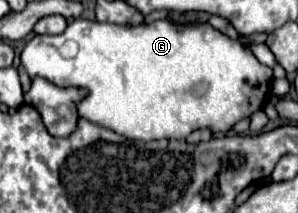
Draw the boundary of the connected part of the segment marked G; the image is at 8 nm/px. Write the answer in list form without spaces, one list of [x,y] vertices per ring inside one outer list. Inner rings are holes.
[[[76,18],[74,22],[68,24],[68,28],[62,32],[62,34],[56,34],[56,36],[40,36],[36,34],[28,44],[26,48],[22,50],[20,54],[20,64],[22,68],[26,70],[26,74],[30,78],[46,78],[50,80],[52,84],[56,86],[82,86],[88,90],[88,96],[80,102],[78,106],[78,112],[82,118],[88,118],[90,122],[94,124],[100,124],[104,128],[110,128],[126,138],[132,138],[132,140],[160,140],[160,138],[186,138],[188,134],[192,134],[194,130],[200,130],[200,128],[210,128],[214,130],[216,134],[224,134],[228,130],[232,130],[232,126],[254,114],[256,110],[260,110],[270,94],[270,84],[272,84],[272,70],[264,64],[260,64],[256,60],[256,56],[252,54],[250,48],[242,46],[240,42],[236,40],[230,40],[228,36],[224,36],[222,32],[214,30],[210,24],[198,24],[198,26],[174,26],[170,24],[168,20],[156,20],[152,24],[140,24],[140,26],[118,26],[118,24],[102,24],[102,22],[90,22],[90,20],[82,20],[82,18]]]

